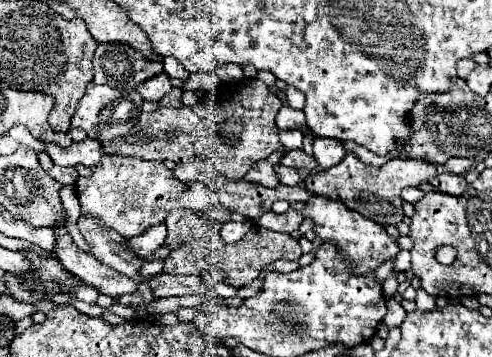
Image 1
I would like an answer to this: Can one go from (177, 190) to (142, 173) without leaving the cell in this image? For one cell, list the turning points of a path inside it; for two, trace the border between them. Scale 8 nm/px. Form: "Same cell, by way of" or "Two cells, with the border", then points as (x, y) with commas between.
Same cell, by way of (159, 180)

